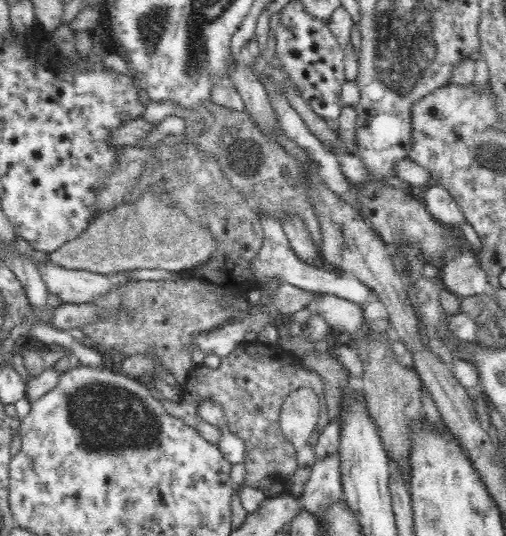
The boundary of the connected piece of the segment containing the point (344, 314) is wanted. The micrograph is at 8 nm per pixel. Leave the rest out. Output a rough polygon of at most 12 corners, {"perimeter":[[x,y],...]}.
{"perimeter":[[313,292],[304,308],[332,329],[352,332],[359,304]]}

